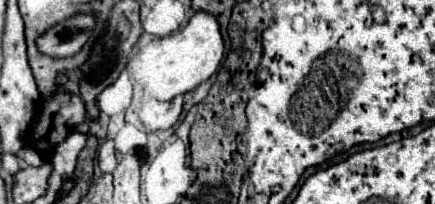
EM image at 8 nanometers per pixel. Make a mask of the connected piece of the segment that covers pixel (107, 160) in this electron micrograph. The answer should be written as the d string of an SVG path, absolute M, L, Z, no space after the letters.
M106 140L98 152L98 166L106 174L106 172L112 172L116 168L116 164L118 162L116 162L116 152L114 152L114 142Z

